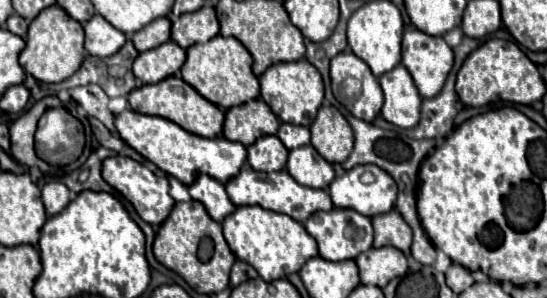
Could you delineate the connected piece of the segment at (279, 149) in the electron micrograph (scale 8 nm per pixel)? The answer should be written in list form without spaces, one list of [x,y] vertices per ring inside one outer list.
[[[276,135],[260,137],[254,145],[248,147],[248,163],[252,169],[262,173],[282,171],[288,159],[288,149]]]

